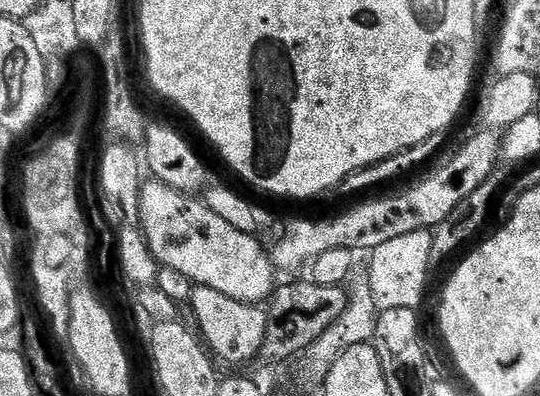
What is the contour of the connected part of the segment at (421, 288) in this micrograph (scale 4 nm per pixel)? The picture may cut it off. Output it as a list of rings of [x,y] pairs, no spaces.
[[[421,229],[411,234],[400,235],[397,239],[390,239],[371,252],[372,261],[368,265],[367,273],[372,298],[379,312],[401,307],[418,309],[421,306],[420,301],[424,297],[428,269],[432,267],[430,259],[432,237],[431,230]]]

